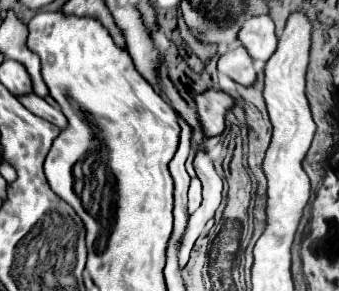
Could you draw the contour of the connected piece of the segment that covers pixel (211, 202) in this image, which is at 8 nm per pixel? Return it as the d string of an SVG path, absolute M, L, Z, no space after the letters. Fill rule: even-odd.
M205 149L195 151L193 167L195 167L197 177L203 183L203 203L189 219L189 227L187 227L187 233L185 233L181 249L179 249L179 267L185 267L193 243L197 241L201 231L205 229L205 223L215 215L215 211L221 203L221 189L223 189L221 177L217 175L217 171L213 167L213 161L211 161L211 157Z

